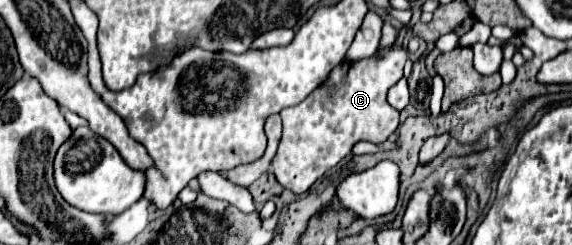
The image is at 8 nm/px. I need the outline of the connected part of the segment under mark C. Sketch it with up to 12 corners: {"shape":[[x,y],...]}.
{"shape":[[383,21],[367,59],[341,61],[287,107],[271,169],[305,193],[359,141],[399,125],[385,95],[405,47]]}

